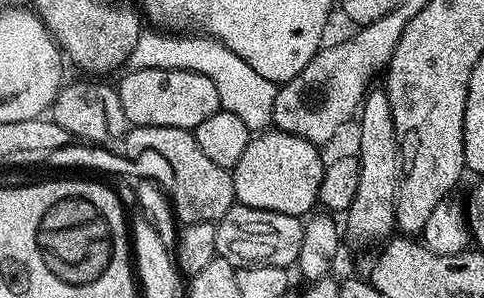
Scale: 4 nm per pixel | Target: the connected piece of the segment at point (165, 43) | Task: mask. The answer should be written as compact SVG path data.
M143 30L140 41L136 41L136 49L132 49L129 66L140 69L180 69L204 73L216 85L216 93L220 93L220 108L228 113L236 113L244 125L252 129L266 129L273 124L273 105L279 91L279 84L268 81L268 77L260 77L248 61L236 57L232 49L228 49L219 39L211 39L201 33L163 33L161 30Z

